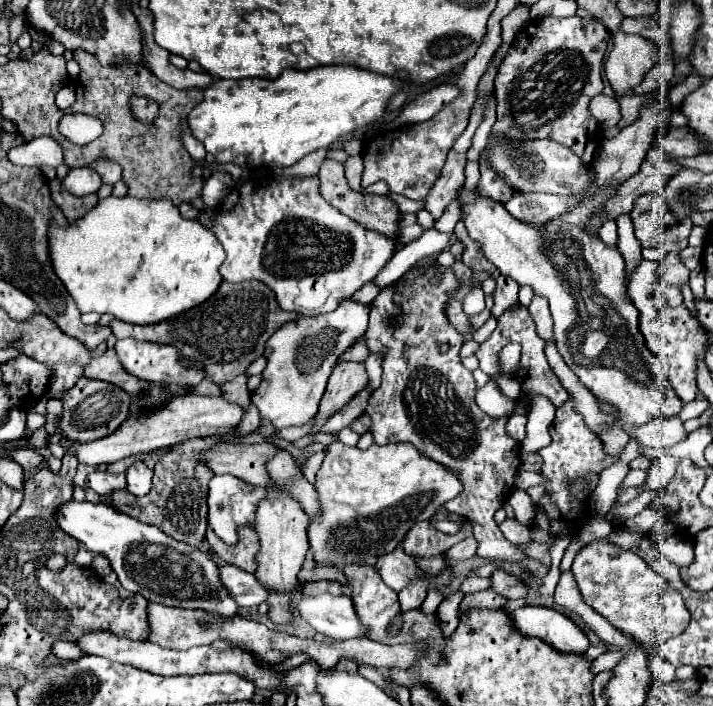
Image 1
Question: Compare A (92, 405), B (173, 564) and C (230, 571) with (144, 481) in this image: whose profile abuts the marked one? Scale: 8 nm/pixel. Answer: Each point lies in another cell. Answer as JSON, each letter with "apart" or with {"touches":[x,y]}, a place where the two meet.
{"A":"apart","B":"apart","C":"apart"}

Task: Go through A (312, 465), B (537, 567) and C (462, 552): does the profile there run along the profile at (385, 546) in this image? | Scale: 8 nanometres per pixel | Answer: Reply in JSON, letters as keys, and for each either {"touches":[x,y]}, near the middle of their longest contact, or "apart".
{"A":{"touches":[319,467]},"B":{"touches":[431,460]},"C":"apart"}

